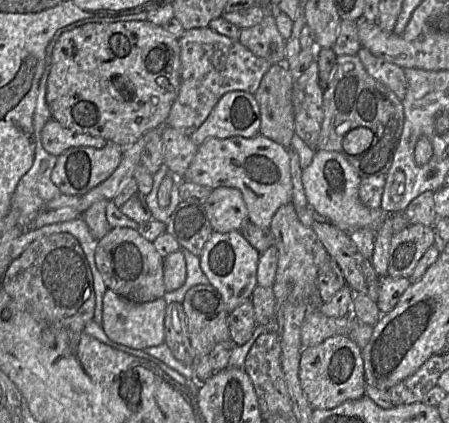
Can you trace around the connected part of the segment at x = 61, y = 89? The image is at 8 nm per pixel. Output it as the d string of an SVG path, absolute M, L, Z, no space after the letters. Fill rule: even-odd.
M118 16L87 18L59 29L56 32L56 38L51 54L51 68L48 76L46 93L46 101L52 119L73 132L102 137L106 141L114 142L122 147L128 147L134 144L148 131L160 130L163 126L167 126L166 119L179 93L181 61L178 39L163 29L162 26L147 20L123 21L123 18L118 18Z

